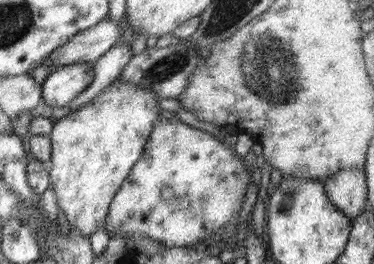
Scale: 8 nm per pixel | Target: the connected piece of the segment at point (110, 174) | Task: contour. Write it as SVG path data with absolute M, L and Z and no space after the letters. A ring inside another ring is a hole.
M114 81L92 101L55 122L49 135L51 157L48 163L52 167L51 181L57 196L58 208L62 210L66 222L76 233L90 237L106 226L104 218L107 218L112 199L118 194L119 188L123 186L135 164L144 156L144 148L158 118L161 118L160 106L152 89L140 87L132 81Z

